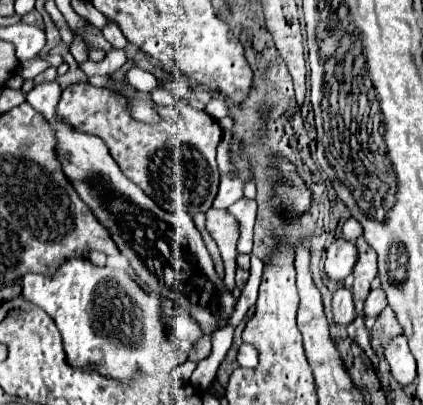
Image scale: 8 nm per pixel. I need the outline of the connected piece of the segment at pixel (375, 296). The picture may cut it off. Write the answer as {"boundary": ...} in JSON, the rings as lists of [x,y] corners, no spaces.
{"boundary":[[[375,285],[375,287],[371,289],[367,301],[365,301],[365,307],[363,307],[363,317],[365,317],[365,321],[375,319],[375,317],[385,309],[385,307],[387,307],[387,299],[385,299],[381,287]]]}

